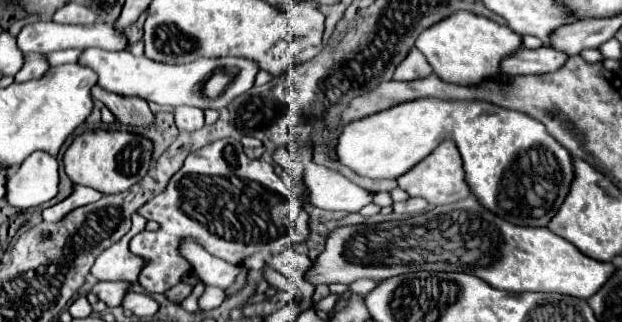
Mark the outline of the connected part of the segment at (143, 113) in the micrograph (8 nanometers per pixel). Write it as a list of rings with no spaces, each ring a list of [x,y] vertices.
[[[99,86],[93,88],[93,98],[99,98],[113,112],[115,120],[129,128],[151,126],[155,122],[149,104],[141,98],[121,98],[117,94],[109,94],[107,90],[101,90]]]

